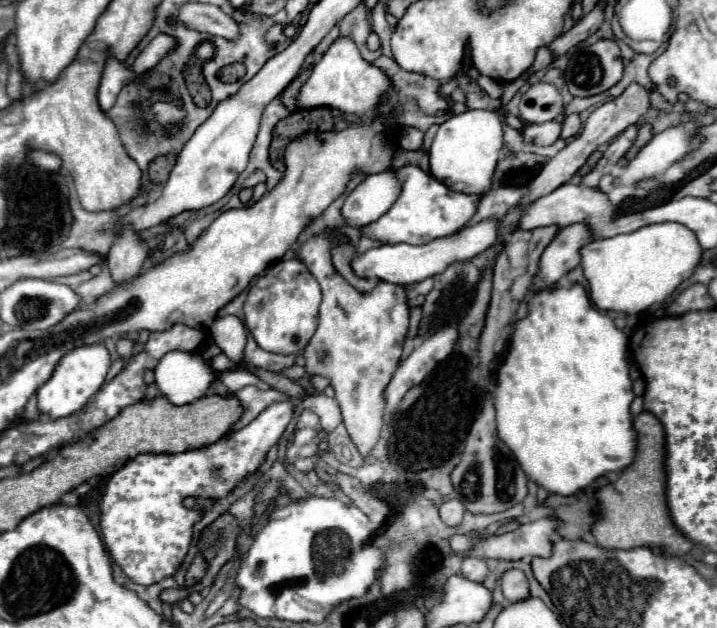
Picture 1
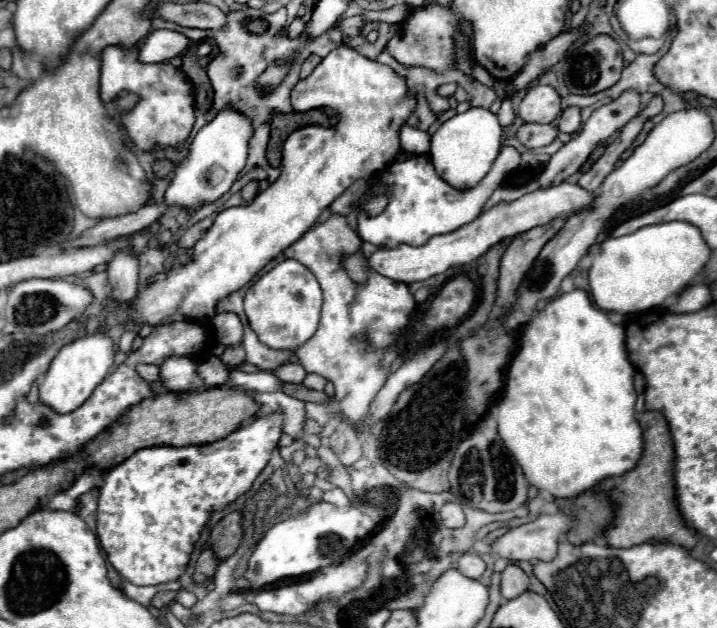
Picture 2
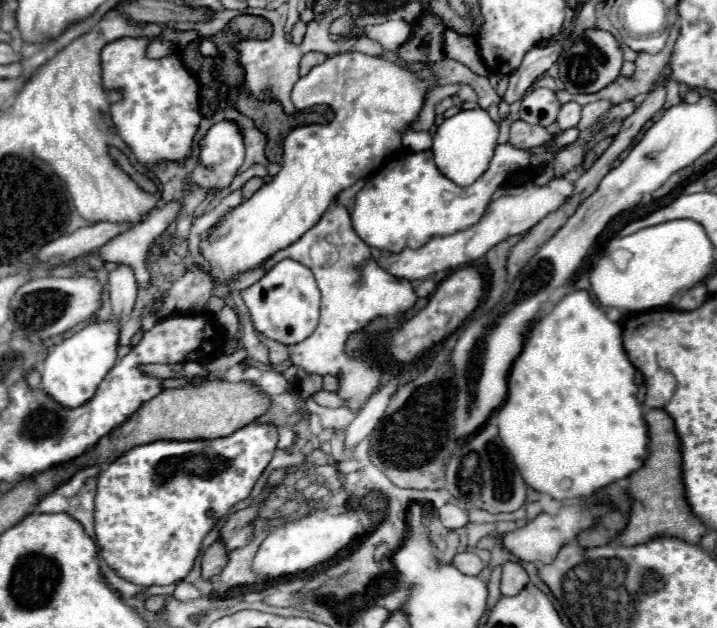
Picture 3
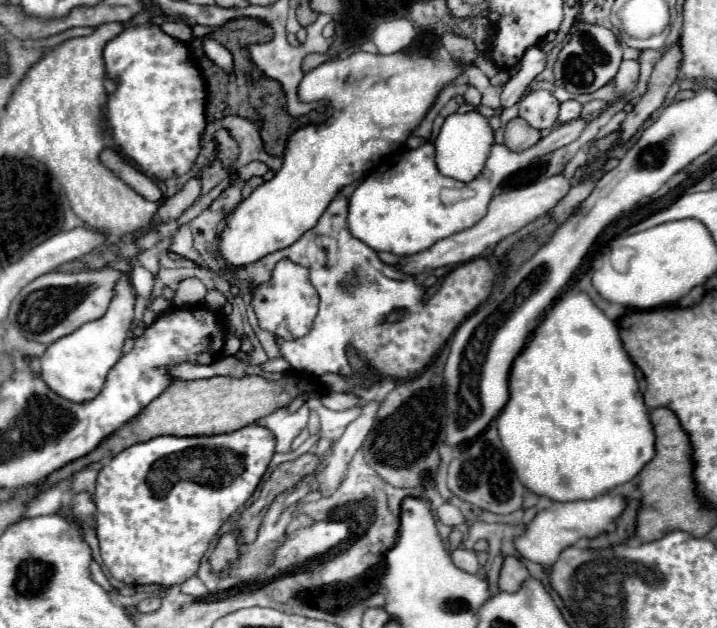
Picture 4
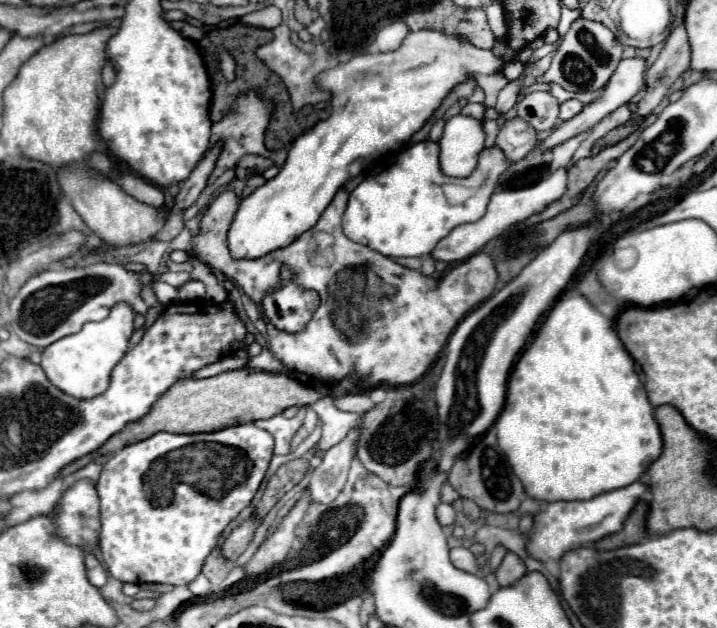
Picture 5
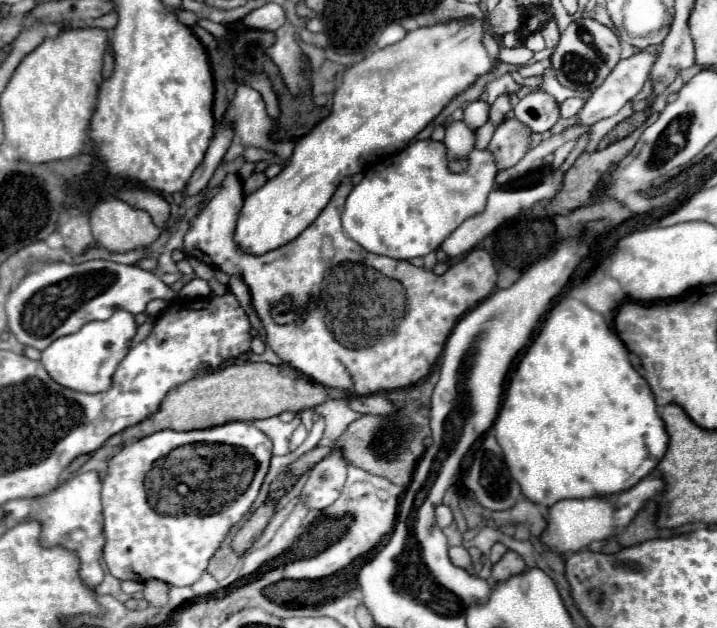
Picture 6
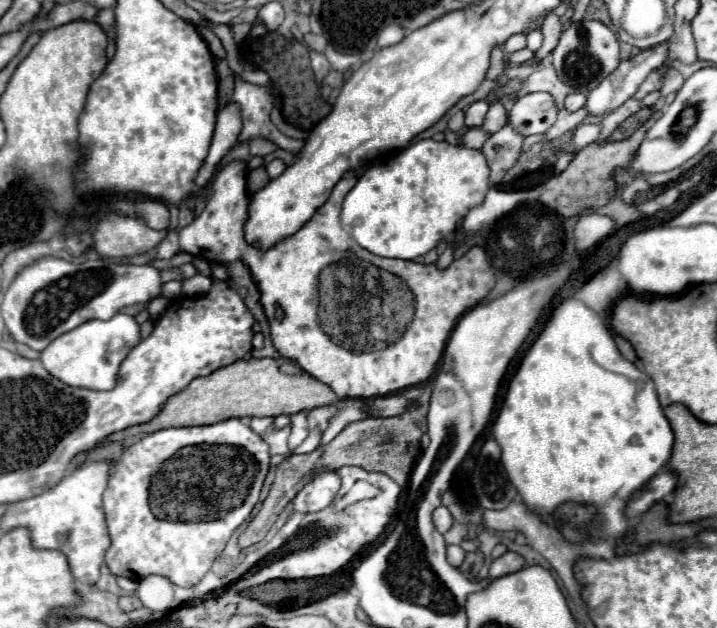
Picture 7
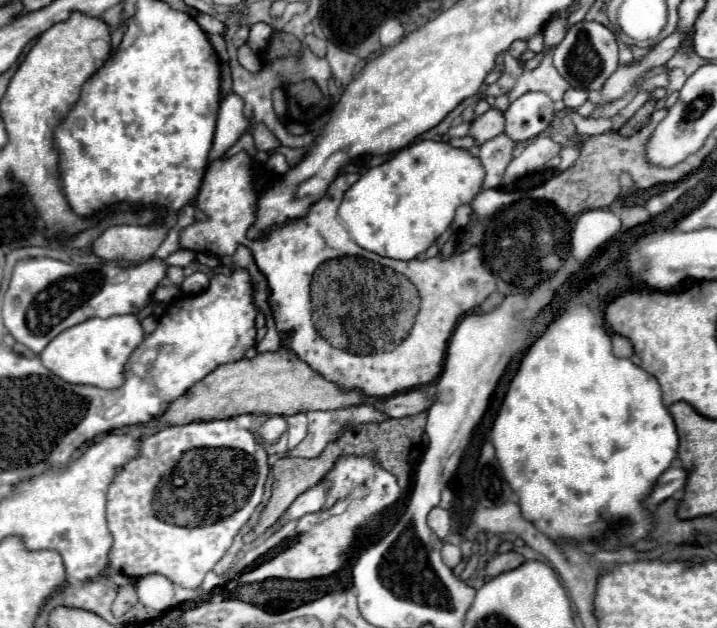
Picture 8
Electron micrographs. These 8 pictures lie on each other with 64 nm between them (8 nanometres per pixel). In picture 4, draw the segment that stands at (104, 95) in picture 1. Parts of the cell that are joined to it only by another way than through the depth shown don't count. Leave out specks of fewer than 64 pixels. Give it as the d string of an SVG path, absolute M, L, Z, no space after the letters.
M148 14L132 18L138 28L126 28L120 36L110 40L104 48L106 78L116 82L116 92L108 98L108 122L112 136L126 156L130 156L144 174L152 174L160 180L176 174L186 174L194 164L200 150L200 134L206 126L204 118L204 80L194 64L190 64L188 48L180 40L164 34L158 26L148 22Z

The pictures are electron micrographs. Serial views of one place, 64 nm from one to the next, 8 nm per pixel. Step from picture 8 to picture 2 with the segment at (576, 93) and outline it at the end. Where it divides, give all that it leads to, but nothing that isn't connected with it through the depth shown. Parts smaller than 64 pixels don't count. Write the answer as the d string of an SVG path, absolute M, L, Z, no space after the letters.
M566 108L560 116L560 124L558 124L558 130L564 132L564 134L574 134L578 132L582 120L580 120L580 108Z

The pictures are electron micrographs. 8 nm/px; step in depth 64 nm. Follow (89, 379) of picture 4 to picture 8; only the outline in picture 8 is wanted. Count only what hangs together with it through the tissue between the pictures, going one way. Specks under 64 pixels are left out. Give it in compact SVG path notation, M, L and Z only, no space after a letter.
M126 314L126 316L112 316L112 318L90 318L82 324L76 324L68 330L64 330L62 334L58 334L42 352L40 352L40 360L42 364L52 370L58 378L62 378L68 384L88 384L88 386L96 386L96 388L104 388L104 390L112 390L124 384L124 364L128 360L128 356L134 352L134 348L144 340L144 332L140 322L136 320L136 316Z

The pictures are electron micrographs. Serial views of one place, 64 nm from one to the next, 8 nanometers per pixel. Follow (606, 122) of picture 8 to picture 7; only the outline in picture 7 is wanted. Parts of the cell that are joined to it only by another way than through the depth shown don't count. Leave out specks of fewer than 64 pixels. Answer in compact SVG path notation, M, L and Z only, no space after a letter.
M584 124L584 126L580 126L576 130L576 134L574 134L574 150L572 150L572 154L580 152L584 146L594 142L598 138L598 134L600 134L600 126L598 124Z

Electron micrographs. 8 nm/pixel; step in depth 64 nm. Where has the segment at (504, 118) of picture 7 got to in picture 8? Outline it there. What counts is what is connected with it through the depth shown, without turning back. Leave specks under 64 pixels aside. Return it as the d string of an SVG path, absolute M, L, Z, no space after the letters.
M490 108L486 114L476 118L470 126L470 136L474 136L478 144L484 144L486 140L502 132L504 132L504 112L498 108Z

